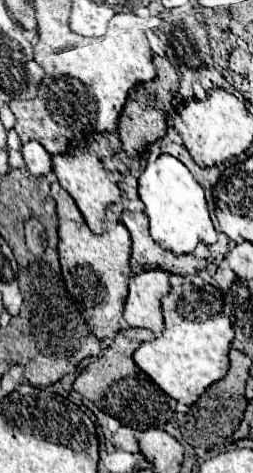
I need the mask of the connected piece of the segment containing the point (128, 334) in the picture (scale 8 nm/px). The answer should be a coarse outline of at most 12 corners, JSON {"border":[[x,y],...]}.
{"border":[[120,330],[74,390],[134,430],[162,428],[176,400],[132,360],[154,340]]}

